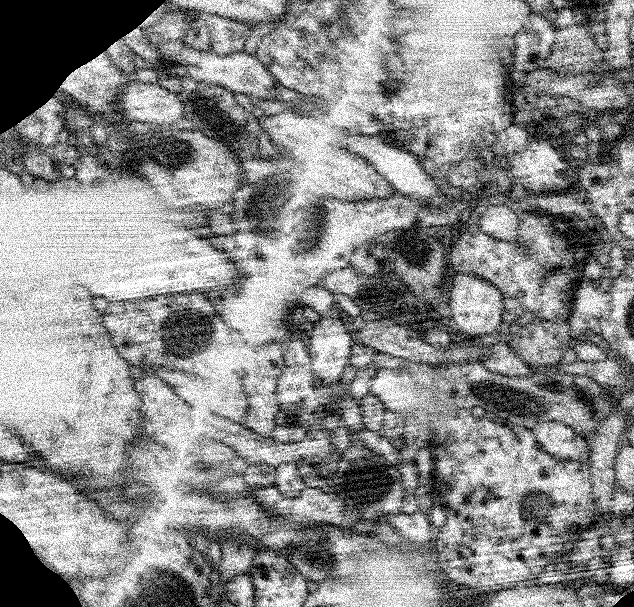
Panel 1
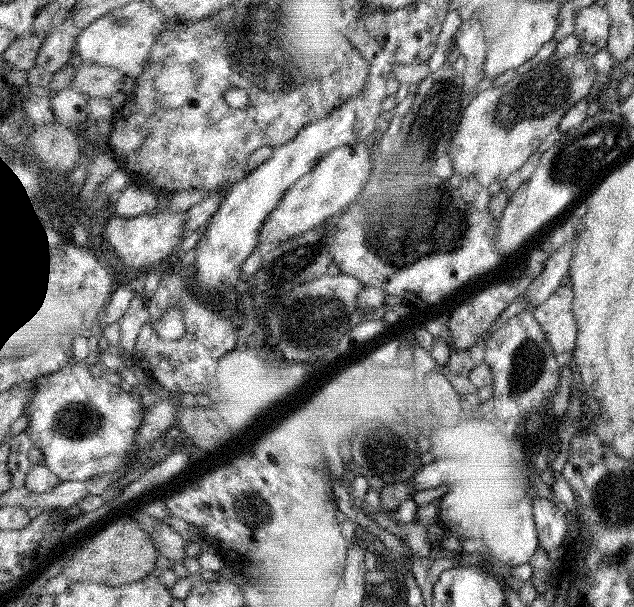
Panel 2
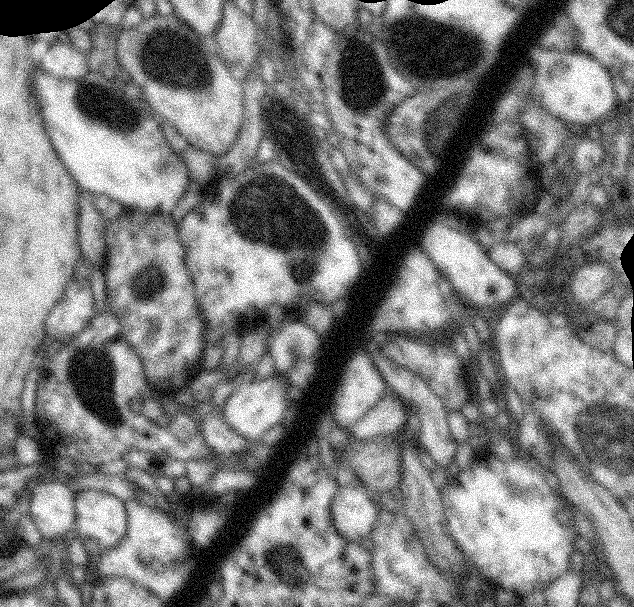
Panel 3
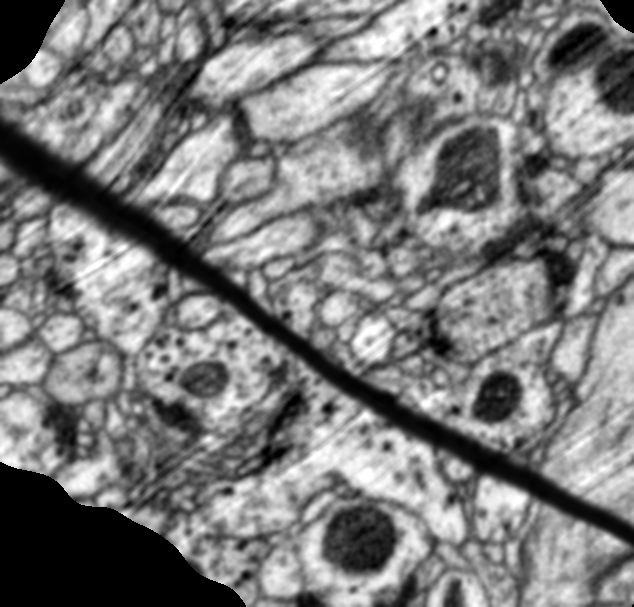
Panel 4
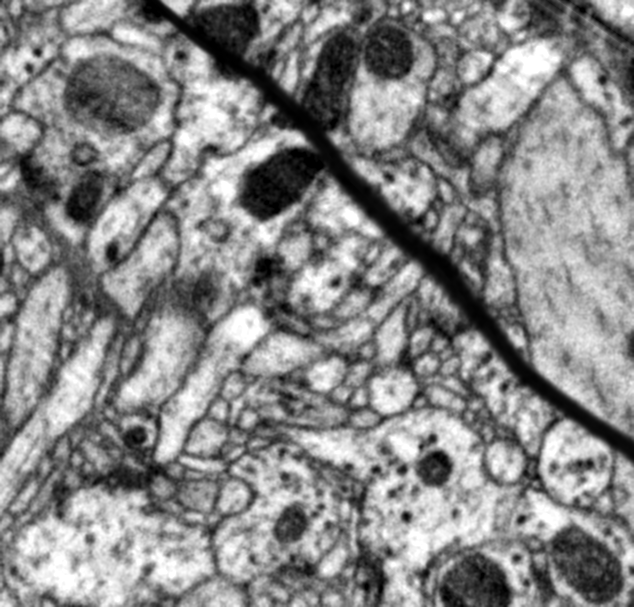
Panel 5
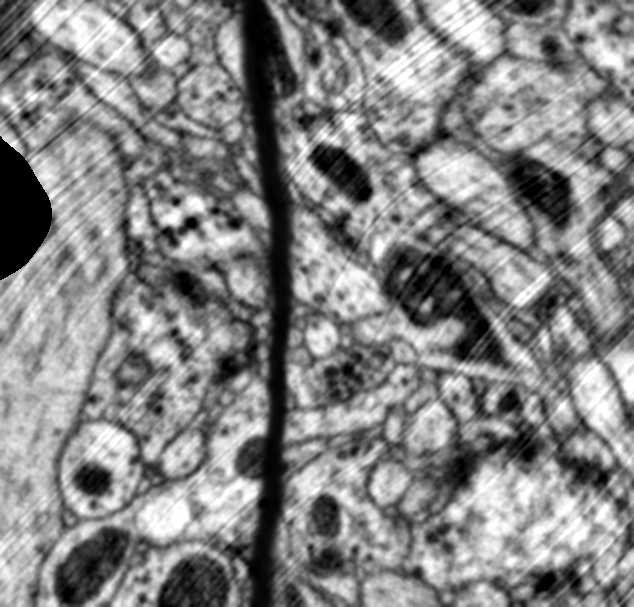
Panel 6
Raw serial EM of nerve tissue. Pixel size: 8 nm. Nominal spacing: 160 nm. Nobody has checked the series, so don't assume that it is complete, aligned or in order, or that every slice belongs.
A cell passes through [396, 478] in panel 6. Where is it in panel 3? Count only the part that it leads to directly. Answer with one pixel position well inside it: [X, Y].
[351, 513]

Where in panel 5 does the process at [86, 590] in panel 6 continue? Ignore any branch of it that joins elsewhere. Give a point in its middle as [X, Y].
[427, 489]

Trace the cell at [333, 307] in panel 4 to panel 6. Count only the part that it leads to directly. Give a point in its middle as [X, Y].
[321, 332]

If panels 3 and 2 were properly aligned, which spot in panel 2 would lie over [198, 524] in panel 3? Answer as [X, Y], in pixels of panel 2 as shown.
[417, 482]

